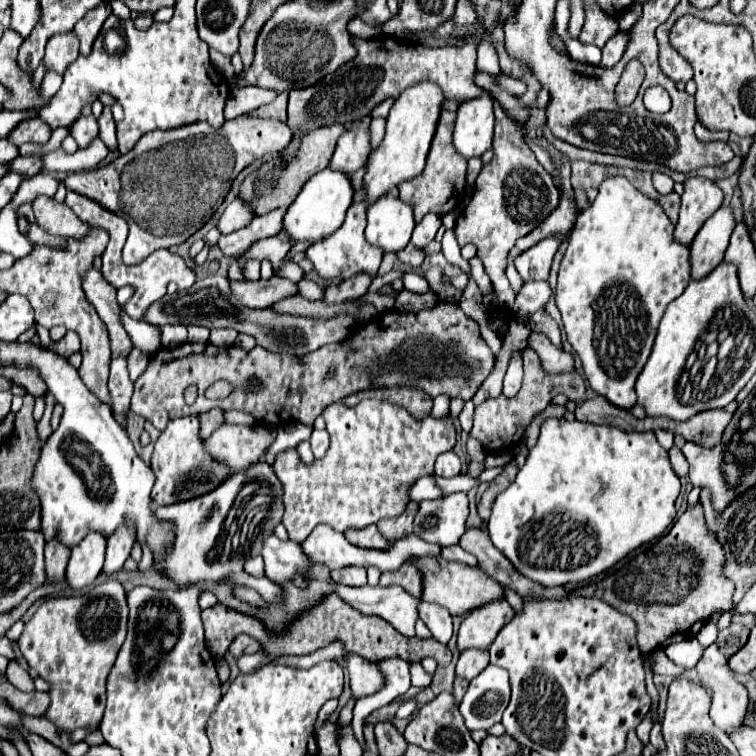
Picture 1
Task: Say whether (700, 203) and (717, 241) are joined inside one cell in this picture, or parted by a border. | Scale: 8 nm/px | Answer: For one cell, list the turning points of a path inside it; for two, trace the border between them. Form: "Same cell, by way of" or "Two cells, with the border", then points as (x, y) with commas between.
Two cells, with the border (689, 246), (691, 245), (691, 242), (695, 239), (697, 232), (699, 232), (699, 230), (703, 227), (703, 224), (705, 224), (705, 222), (722, 205)

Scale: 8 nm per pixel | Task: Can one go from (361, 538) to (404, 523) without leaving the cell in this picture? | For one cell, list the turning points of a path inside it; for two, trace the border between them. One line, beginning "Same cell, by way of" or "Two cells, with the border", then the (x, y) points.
Two cells, with the border (377, 525), (379, 532), (388, 541), (391, 542)

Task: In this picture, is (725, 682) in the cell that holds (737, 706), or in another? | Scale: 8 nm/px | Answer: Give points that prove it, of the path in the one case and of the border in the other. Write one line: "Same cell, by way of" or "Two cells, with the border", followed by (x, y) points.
Same cell, by way of (728, 695)

